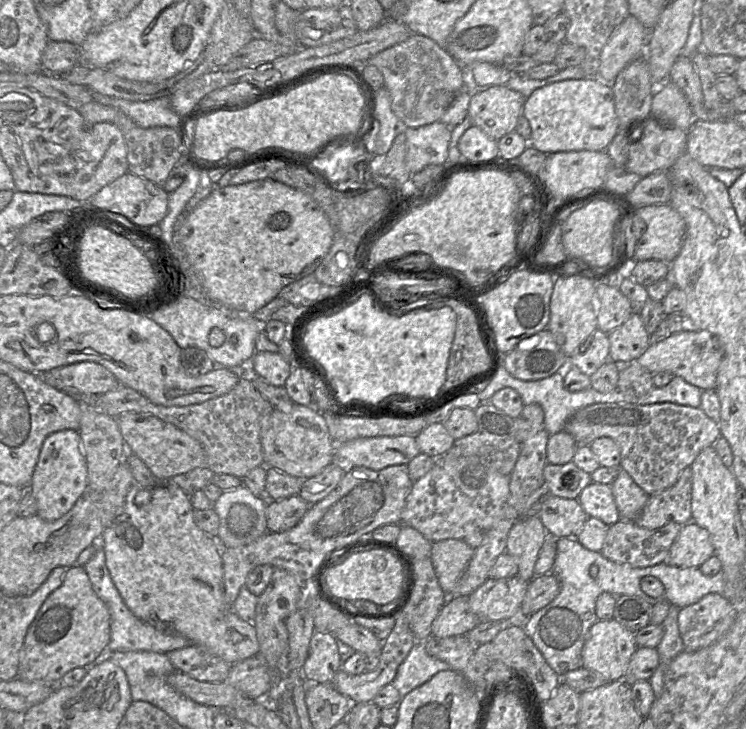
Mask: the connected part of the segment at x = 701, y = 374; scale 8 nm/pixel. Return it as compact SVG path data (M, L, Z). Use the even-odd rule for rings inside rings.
M684 329L668 334L658 342L652 342L634 362L650 373L669 372L680 376L686 382L703 390L715 390L717 370L723 357L723 350L717 337L707 330Z

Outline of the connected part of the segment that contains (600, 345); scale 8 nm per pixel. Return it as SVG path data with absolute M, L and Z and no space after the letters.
M598 328L578 347L578 353L568 358L569 366L576 366L583 374L591 376L609 360L608 334Z

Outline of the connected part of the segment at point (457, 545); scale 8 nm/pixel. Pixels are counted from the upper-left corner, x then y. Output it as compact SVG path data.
M446 539L432 543L431 561L439 585L450 594L468 567L475 549L462 539Z

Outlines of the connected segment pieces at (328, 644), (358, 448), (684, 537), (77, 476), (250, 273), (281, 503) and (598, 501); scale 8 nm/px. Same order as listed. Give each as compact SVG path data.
M315 631L311 637L303 676L308 683L331 684L342 662L332 633Z
M415 436L358 438L335 444L335 459L347 467L381 470L393 465L407 465L420 454Z
M693 521L682 526L666 562L680 568L699 568L714 555L709 532Z
M64 429L48 435L41 446L28 490L37 502L37 515L54 521L66 514L87 490L87 465L79 431Z
M273 179L214 189L194 210L181 214L176 224L174 243L187 255L209 302L244 315L253 315L284 287L311 274L333 242L332 226L311 197Z
M299 495L281 500L268 500L266 507L268 532L278 533L296 526L310 508Z
M592 482L582 490L577 500L589 517L597 518L608 526L621 519L611 485Z

